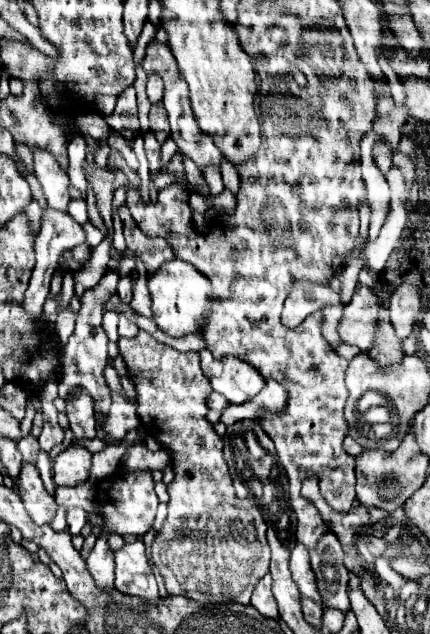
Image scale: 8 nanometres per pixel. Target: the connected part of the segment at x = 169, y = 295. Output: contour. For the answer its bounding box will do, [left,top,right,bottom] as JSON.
[148,258,212,338]

